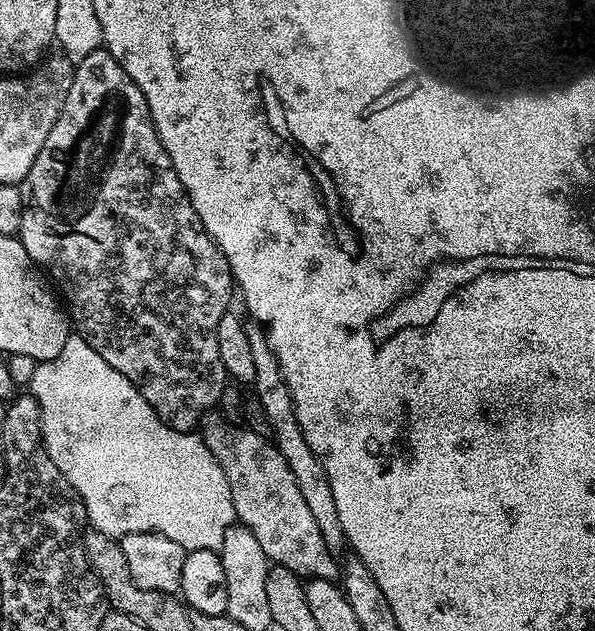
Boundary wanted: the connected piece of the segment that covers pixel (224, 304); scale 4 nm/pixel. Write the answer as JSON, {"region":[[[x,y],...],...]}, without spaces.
{"region":[[[106,49],[88,52],[88,56],[84,56],[84,60],[75,65],[68,100],[64,100],[64,108],[56,124],[52,124],[52,132],[48,132],[48,140],[44,140],[44,148],[40,148],[40,156],[36,156],[36,164],[32,164],[28,176],[20,184],[20,189],[23,211],[17,237],[21,239],[33,262],[50,278],[54,277],[52,282],[58,290],[62,289],[60,294],[73,329],[93,350],[104,356],[104,360],[108,360],[108,364],[112,364],[116,372],[123,374],[138,389],[140,396],[148,400],[148,404],[165,426],[183,432],[193,431],[202,419],[217,407],[214,405],[220,402],[222,390],[228,385],[228,375],[221,363],[217,347],[217,325],[231,309],[230,289],[233,291],[236,283],[234,275],[230,273],[230,266],[226,263],[226,257],[211,240],[200,216],[196,216],[196,208],[192,208],[192,200],[186,194],[184,184],[180,184],[173,166],[170,165],[170,157],[164,144],[160,144],[148,100],[144,100],[144,92],[140,92],[132,76],[124,72],[121,64]]]}

